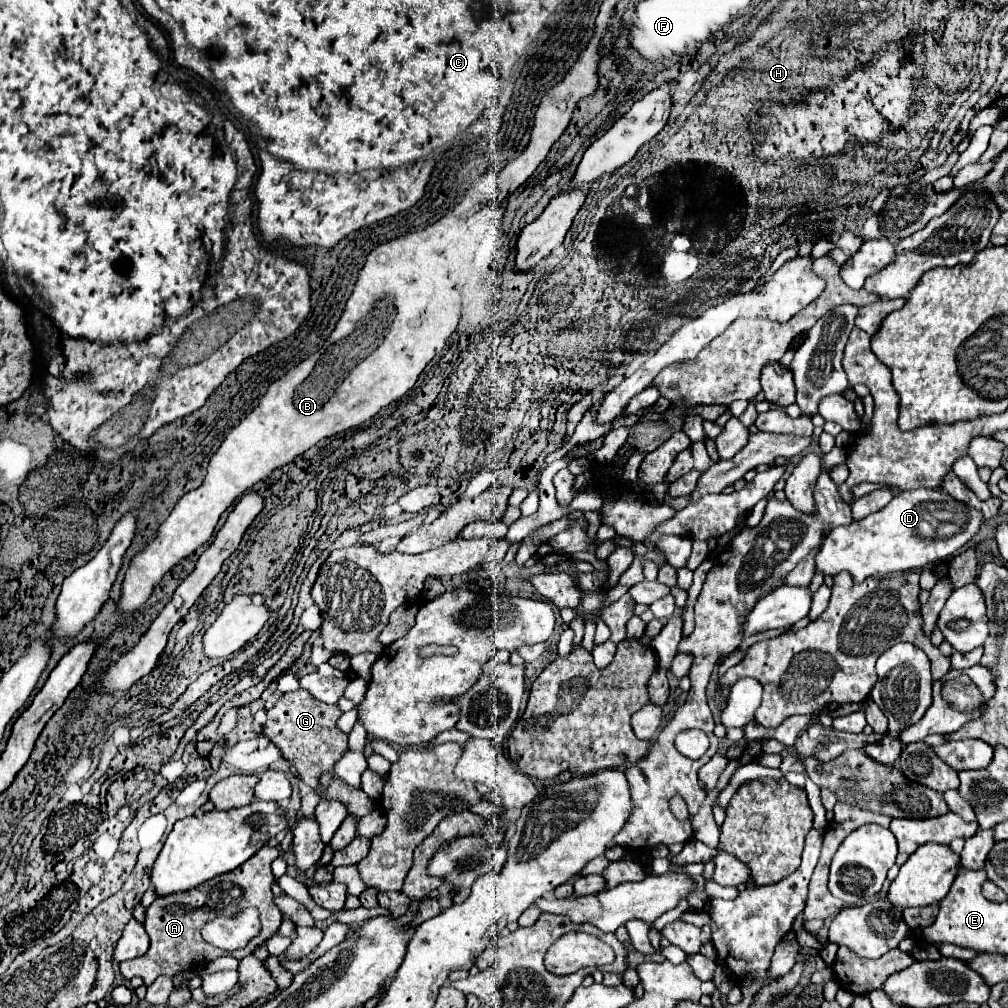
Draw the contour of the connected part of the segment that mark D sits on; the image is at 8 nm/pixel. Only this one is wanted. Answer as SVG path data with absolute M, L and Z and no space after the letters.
M915 489L915 491L901 491L897 493L887 507L867 515L865 519L853 521L847 527L835 527L821 543L819 553L815 555L815 573L823 577L835 577L841 571L849 571L855 583L861 583L867 577L885 577L891 573L903 573L913 569L923 569L939 559L949 559L957 555L971 537L979 531L983 515L961 501L955 501L951 495L935 489Z

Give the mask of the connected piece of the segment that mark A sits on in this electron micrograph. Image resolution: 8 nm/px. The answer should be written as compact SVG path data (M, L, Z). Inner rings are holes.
M263 845L247 865L239 865L239 869L233 869L231 873L225 873L221 879L215 881L205 881L203 885L187 891L187 893L175 893L167 897L159 897L151 903L145 915L145 931L151 937L151 947L145 955L133 959L133 961L123 961L119 963L119 971L125 979L131 977L141 977L145 985L151 985L159 975L169 975L173 977L179 971L189 971L201 965L207 965L215 961L221 955L233 955L235 959L243 959L245 955L251 955L257 945L265 943L273 933L277 933L281 925L281 911L273 903L273 893L271 885L275 881L271 873L271 863L279 857L279 849ZM247 907L257 907L261 915L261 931L257 937L249 941L245 949L233 951L233 953L221 953L221 949L209 945L201 937L201 927L205 921L211 921L215 917L235 917L239 909Z

